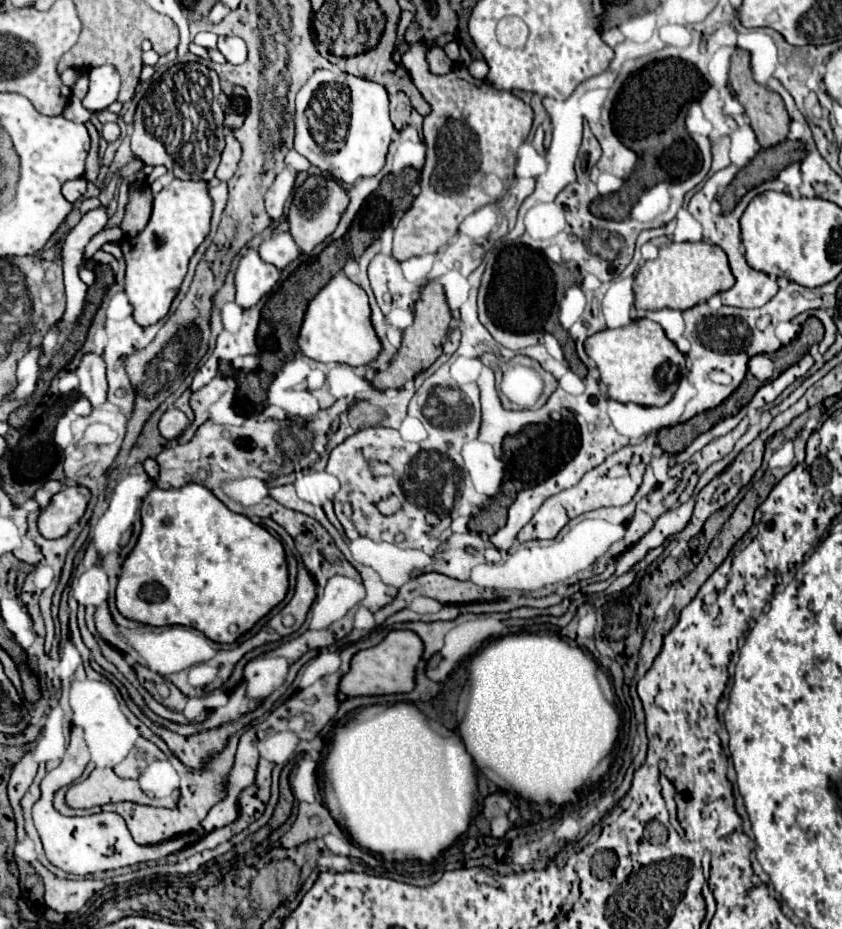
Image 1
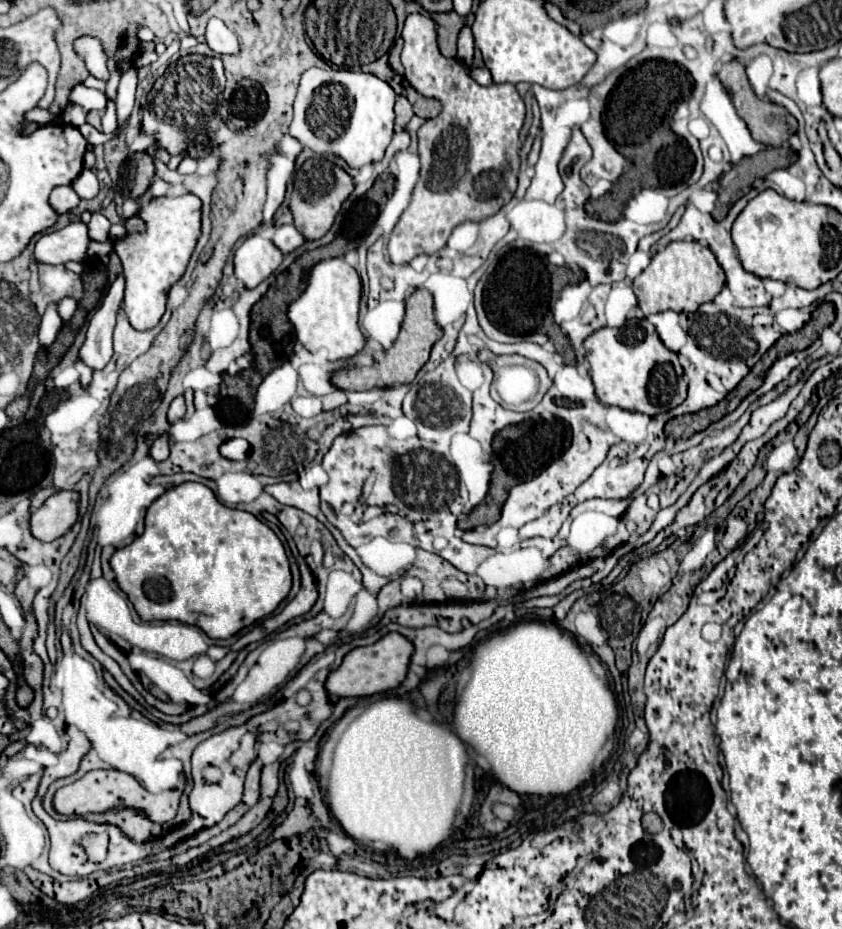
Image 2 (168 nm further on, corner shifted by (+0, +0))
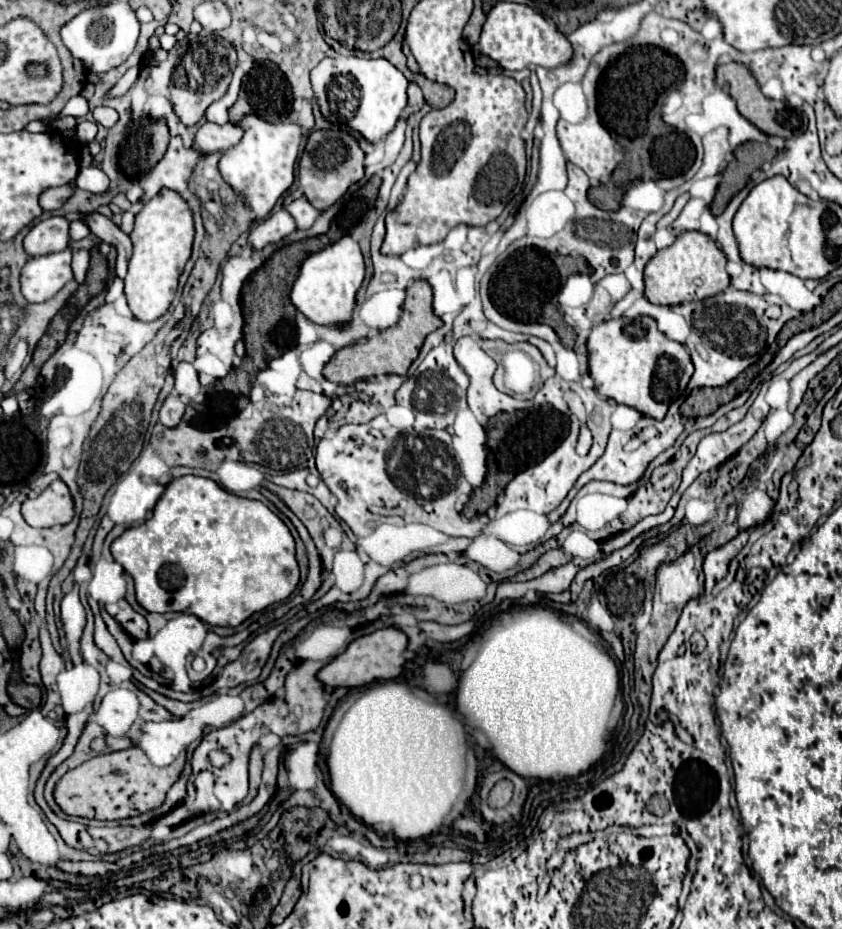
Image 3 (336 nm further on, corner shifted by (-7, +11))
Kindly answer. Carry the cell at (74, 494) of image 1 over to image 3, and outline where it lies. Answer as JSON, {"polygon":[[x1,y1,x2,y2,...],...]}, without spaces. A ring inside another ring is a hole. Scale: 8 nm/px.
{"polygon":[[56,479,40,495,28,497,22,503,22,517,32,527,66,525,74,517,74,503,62,479]]}

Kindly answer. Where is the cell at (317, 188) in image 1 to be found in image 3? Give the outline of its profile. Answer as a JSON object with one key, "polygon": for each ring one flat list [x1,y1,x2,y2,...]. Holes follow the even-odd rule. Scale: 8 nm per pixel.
{"polygon":[[340,127,312,131,306,143,306,149,300,159,298,181,304,189,304,197,318,209,324,211,334,205,352,183,364,177,364,151,360,149,354,135]]}

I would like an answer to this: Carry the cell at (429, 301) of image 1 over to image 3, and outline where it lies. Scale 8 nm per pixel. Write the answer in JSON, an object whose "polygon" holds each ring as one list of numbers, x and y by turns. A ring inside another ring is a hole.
{"polygon":[[414,281,406,289,406,299,402,305,402,315,400,321,394,327,378,331,374,337,354,343,352,347,342,347,340,351,334,353,334,357,324,365,322,375,328,381,340,383,340,385,354,385,360,379,382,375,382,373,396,373,396,375,406,375,410,363,418,357,418,351,426,339,428,333,438,329,442,321,434,315,432,311,432,287,426,281]]}

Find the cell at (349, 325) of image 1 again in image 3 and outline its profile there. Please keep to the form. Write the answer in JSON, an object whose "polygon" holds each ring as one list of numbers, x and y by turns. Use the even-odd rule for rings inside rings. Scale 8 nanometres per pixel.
{"polygon":[[344,235,336,243,308,255,292,285,290,297,296,309,302,311,314,323,344,325,352,317,356,291,360,289,362,281,364,281,364,259,360,247,350,235]]}

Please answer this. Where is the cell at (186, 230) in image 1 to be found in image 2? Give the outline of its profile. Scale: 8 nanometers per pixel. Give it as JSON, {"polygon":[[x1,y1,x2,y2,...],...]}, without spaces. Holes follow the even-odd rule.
{"polygon":[[195,194,153,198,141,216,147,224,145,234,127,234,115,242,115,252,123,264,125,300,123,310,135,330,157,326,165,314,169,288,183,276,187,262,201,236,201,200]]}

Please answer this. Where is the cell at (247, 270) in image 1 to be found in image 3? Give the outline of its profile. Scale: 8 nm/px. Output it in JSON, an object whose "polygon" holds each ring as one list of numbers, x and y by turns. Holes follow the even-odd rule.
{"polygon":[[282,207,268,215,268,219,260,221,250,231,250,245,254,249,264,249,268,243,282,241,288,233,296,231,296,223,292,221,292,215]]}

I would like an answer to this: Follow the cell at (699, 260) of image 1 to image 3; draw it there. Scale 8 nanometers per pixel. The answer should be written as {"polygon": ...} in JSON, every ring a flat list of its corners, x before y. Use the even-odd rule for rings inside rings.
{"polygon":[[700,231,682,233,670,247,658,251,644,269,646,299,654,305,678,305,686,299,700,301,724,291,730,285,726,273,726,255,720,247]]}

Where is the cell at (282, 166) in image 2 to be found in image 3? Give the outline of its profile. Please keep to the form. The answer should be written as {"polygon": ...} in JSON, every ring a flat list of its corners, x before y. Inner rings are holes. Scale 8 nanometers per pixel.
{"polygon":[[248,113,248,117,242,117,238,125,244,129,244,137,230,151,222,153,218,167,224,181,228,181,228,185,246,199,254,219,262,221,272,211,278,197,294,181,294,163,298,157,302,133,294,123,274,125,252,113]]}

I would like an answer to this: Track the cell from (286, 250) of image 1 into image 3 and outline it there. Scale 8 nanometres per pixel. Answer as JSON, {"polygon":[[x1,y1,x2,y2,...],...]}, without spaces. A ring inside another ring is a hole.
{"polygon":[[304,197,292,201,286,209,288,209,288,213,294,217,298,229,310,229,312,223,316,221,316,217,320,215,320,211,314,209,314,207,310,205,310,201,304,199]]}

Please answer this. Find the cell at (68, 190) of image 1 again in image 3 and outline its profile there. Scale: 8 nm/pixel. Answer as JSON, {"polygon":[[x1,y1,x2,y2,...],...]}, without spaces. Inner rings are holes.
{"polygon":[[62,185,62,187,46,189,46,191,40,195,40,207,42,207,44,211,58,209,58,207,72,195,72,191,74,191,72,185]]}

